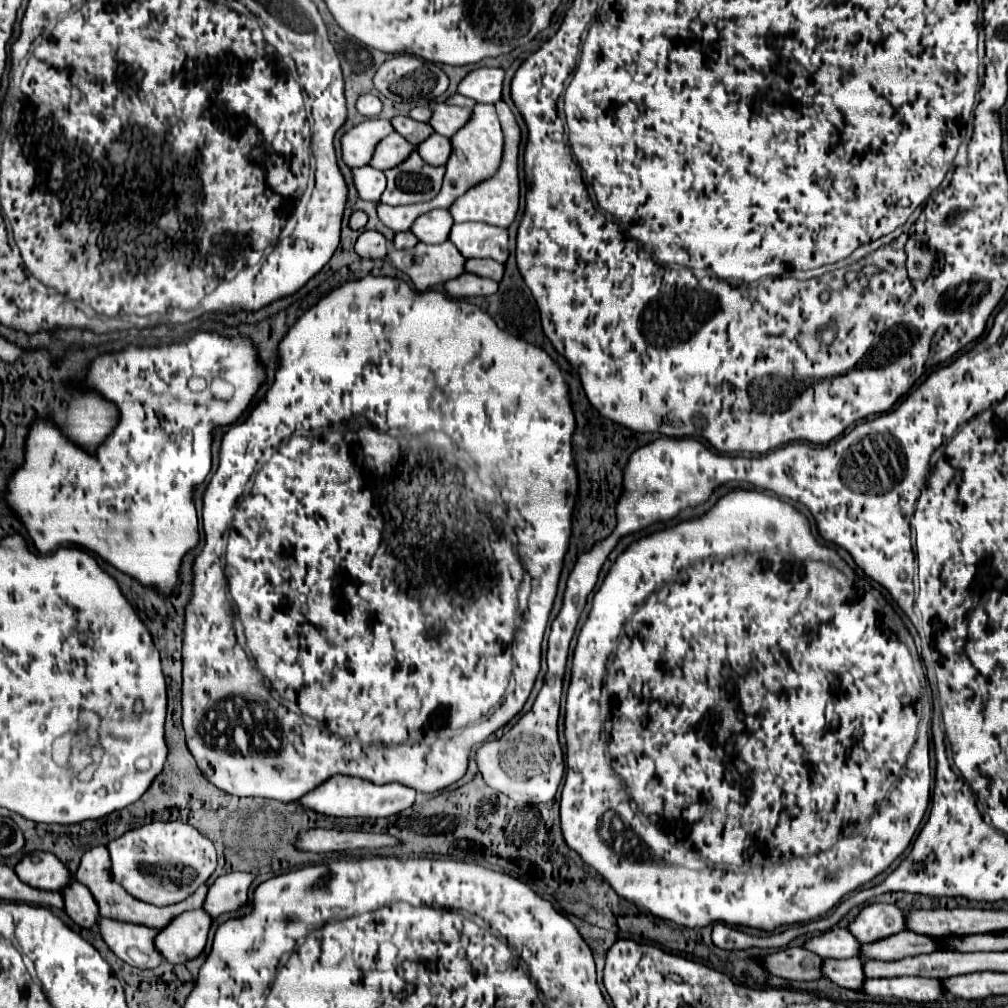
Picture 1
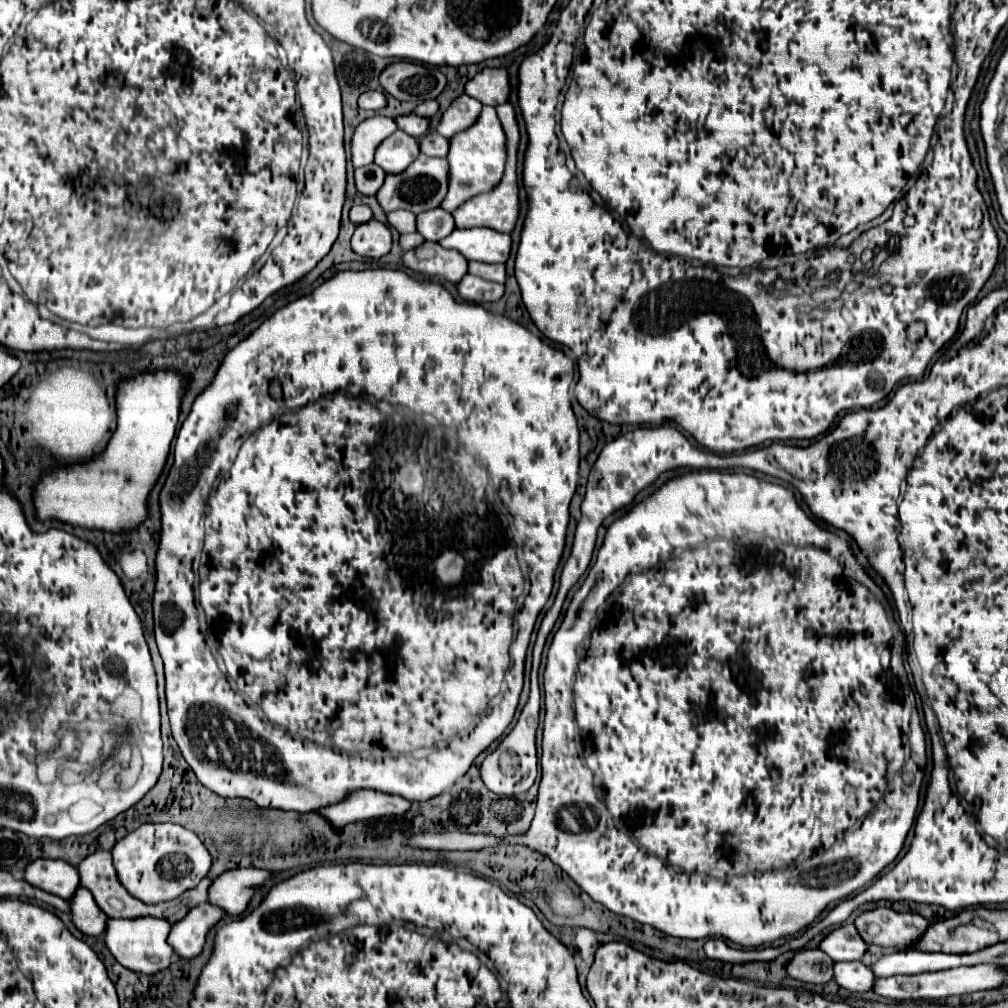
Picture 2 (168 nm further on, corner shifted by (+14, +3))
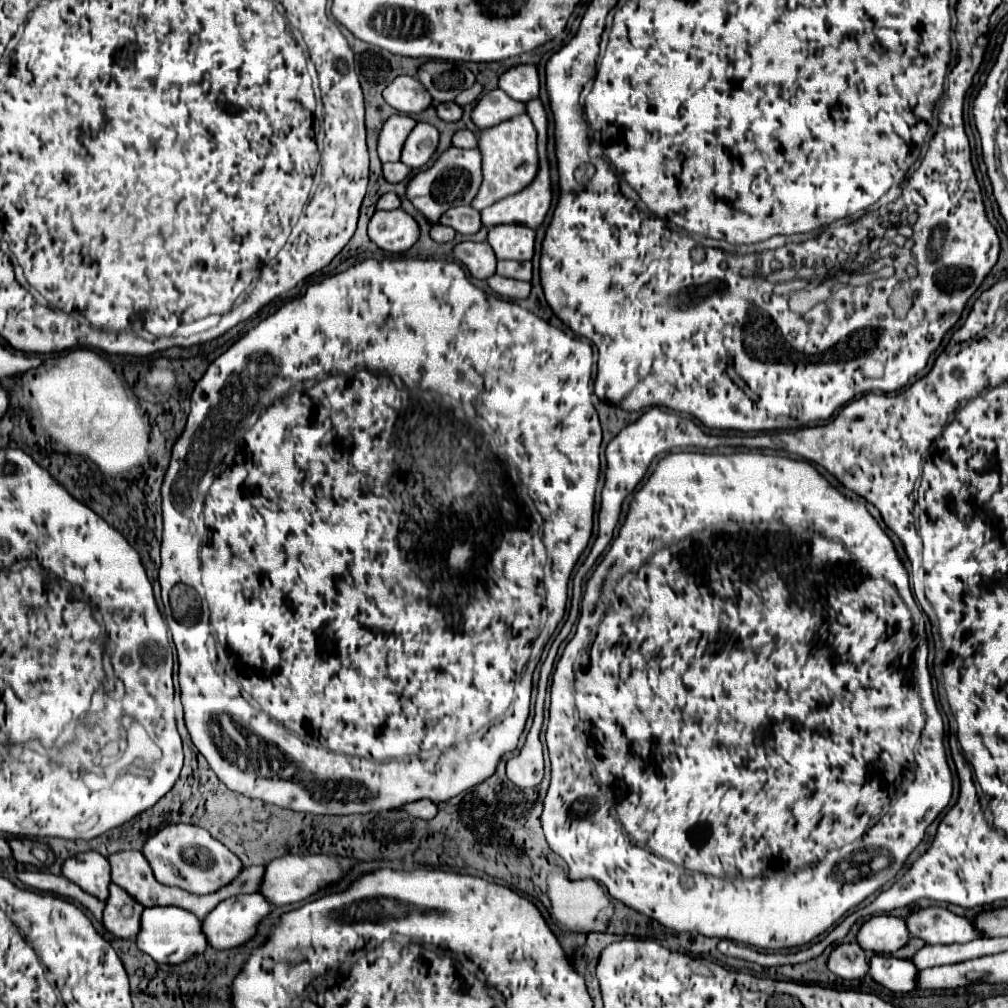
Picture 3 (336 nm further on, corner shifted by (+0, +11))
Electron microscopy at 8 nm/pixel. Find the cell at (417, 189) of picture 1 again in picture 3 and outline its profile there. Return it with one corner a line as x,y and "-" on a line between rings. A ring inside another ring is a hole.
450,147
428,171
418,173
414,179
410,179
406,197
412,201
412,205
426,215
426,219
436,225
440,217
458,205
470,205
476,197
478,189
482,185
482,153
480,149
458,149

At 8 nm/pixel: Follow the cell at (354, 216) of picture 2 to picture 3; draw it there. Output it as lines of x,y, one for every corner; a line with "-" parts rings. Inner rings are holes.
386,193
380,197
376,209
398,209
400,207
400,197
396,193

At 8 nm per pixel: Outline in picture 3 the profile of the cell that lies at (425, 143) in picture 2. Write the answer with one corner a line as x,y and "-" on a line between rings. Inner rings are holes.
464,129
464,131
456,131
452,143
454,143
456,147
462,147
462,149
474,149
474,147
478,145
478,139
476,139
476,135
474,135
472,131

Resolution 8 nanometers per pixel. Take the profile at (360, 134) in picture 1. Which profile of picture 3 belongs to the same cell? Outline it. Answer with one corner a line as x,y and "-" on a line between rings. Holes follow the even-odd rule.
392,115
390,119
386,119
378,137
378,155
382,163
400,161
404,141
414,125
416,121
410,115

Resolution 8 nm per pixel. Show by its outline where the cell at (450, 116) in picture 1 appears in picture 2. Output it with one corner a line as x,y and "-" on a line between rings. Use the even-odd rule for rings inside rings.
468,95
456,97
452,105
442,113
440,123
436,125
436,133
440,133
446,139
454,137
458,131
468,129
476,121
480,109
482,109
482,103
476,99

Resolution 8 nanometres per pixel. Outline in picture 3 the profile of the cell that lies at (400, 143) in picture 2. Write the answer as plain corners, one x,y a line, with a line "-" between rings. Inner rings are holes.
418,123
410,137
406,139
406,145
404,145
404,151
402,151
402,163
410,165
412,169
418,169
418,167
424,167
434,151
438,149
438,141
440,141
440,133
434,125
430,123

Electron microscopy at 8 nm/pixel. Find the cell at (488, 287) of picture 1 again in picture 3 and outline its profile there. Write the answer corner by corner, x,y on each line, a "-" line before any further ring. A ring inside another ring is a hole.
494,275
488,279
488,285
490,289
504,297
504,299
526,299
530,295
530,283
524,283
524,281
516,281
516,279
506,279
506,277
500,277
500,275

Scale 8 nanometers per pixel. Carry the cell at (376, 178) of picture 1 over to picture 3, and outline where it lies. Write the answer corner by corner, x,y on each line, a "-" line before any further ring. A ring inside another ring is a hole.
384,163
384,177
388,183
400,183
404,179
408,179
412,173
412,169
404,163

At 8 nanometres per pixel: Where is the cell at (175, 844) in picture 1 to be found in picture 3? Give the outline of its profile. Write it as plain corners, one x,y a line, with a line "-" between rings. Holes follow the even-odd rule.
168,825
154,837
150,837
142,851
150,861
158,881
170,887
186,889
196,895
216,893
244,871
242,861
228,847
216,841
206,829
196,825

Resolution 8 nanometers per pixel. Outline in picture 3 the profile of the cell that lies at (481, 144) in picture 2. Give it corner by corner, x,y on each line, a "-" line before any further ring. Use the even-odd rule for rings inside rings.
528,115
480,131
478,147
482,151
484,181
482,181
482,189
478,191
478,197
472,203
474,209
482,211
500,199
522,191
534,181
538,173
538,149
536,149
536,129

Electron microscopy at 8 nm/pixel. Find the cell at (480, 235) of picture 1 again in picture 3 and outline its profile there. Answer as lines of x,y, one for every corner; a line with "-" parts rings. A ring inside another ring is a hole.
496,225
488,233
488,243
498,259
530,261
534,257
536,231
526,225

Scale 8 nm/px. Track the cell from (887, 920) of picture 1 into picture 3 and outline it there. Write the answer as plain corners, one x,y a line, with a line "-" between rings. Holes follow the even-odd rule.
926,907
906,917
908,929
914,937
926,943
968,943
982,937
970,919
954,915
944,907

